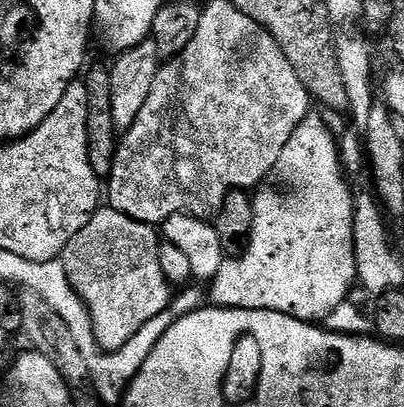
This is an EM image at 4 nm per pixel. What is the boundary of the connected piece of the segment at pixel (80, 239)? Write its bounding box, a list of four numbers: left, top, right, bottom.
[60,205,175,350]

